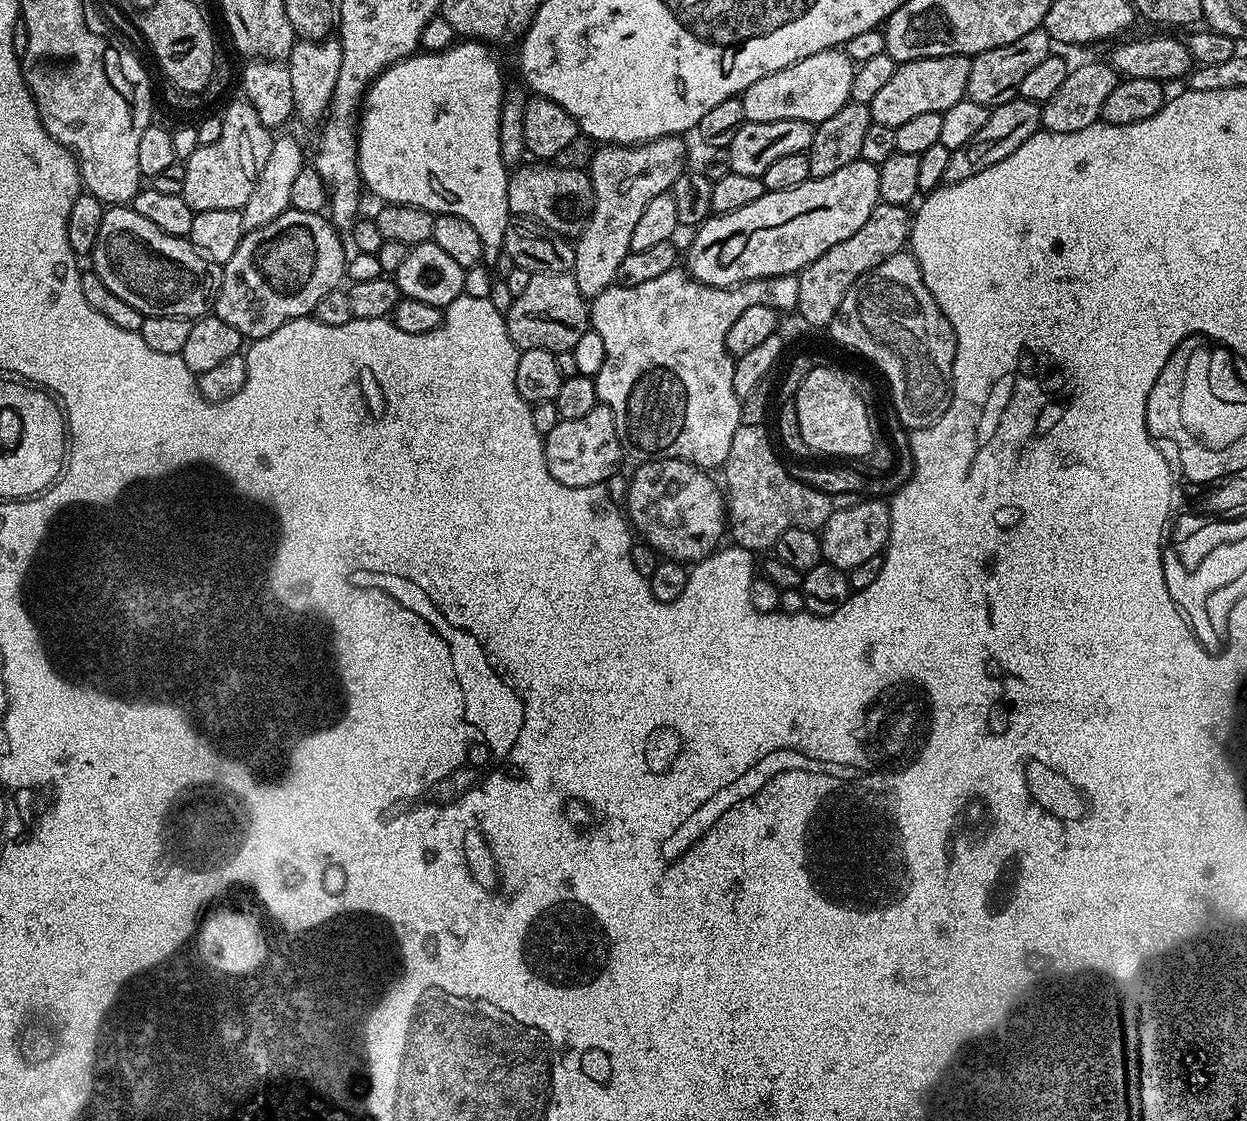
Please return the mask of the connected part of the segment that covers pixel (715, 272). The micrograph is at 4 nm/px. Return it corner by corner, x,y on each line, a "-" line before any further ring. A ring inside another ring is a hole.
861,159
842,166
842,170
834,170
834,174
811,177
802,186
794,186
794,190
764,191
758,202
750,202
750,206
742,206
742,210
730,214
712,214
691,233
686,271
699,284
715,288
732,288
745,280
799,274
814,258
822,258
830,246
846,242
850,234
862,230
879,200
878,167

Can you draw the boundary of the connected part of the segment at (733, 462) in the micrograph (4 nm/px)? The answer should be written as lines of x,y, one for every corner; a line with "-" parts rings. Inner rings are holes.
764,424
736,428
734,439
730,442
730,454
722,465
722,488
726,493
726,524
730,529
730,536
736,539
733,541
739,547
746,548
753,554
759,554
763,548
771,549
778,537
791,528
823,528
834,511
833,497
814,490
809,484
803,484
791,471
784,469
783,462
776,457
776,452
772,449
772,440
766,429

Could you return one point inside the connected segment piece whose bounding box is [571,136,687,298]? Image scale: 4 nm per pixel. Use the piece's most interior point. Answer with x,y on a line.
624,178

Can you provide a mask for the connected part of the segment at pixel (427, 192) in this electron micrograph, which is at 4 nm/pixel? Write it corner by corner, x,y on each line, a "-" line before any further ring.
471,38
461,39
452,45
451,48
441,52
425,52
413,54
397,64
391,64
381,76
377,76
368,85
368,91
364,94
362,107
358,113
358,135
356,138
356,166
360,170
360,178
365,189
368,188
384,204
405,204
421,208
436,216
457,216
466,218
470,226
474,226
478,233
478,239
482,242
484,251
483,263
488,266
495,266
498,258
504,250
504,239
506,230
510,223
508,210
508,186
506,183
506,166
500,161
500,143
498,142
498,130
500,129
500,111
506,91
504,76
500,73
500,64
496,61
493,49
487,43
473,40

